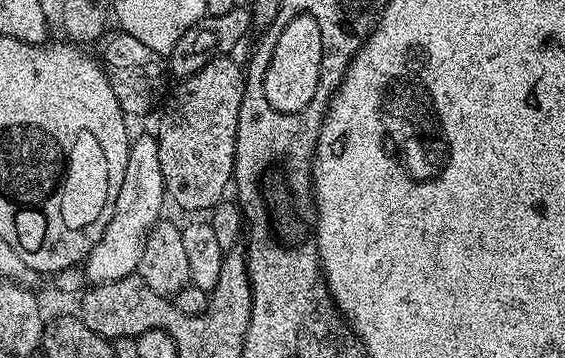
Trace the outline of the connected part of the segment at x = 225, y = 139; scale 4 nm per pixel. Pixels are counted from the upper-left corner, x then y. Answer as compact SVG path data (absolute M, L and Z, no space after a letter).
M232 55L215 58L207 62L203 70L199 70L188 80L180 81L176 85L177 97L174 98L173 105L162 114L161 125L155 129L161 169L168 184L168 195L174 196L178 206L186 208L189 212L201 212L204 208L204 212L212 210L226 199L234 183L233 168L236 166L237 135L243 117L241 107L245 104L247 89L242 65L240 63L237 65L233 59Z

